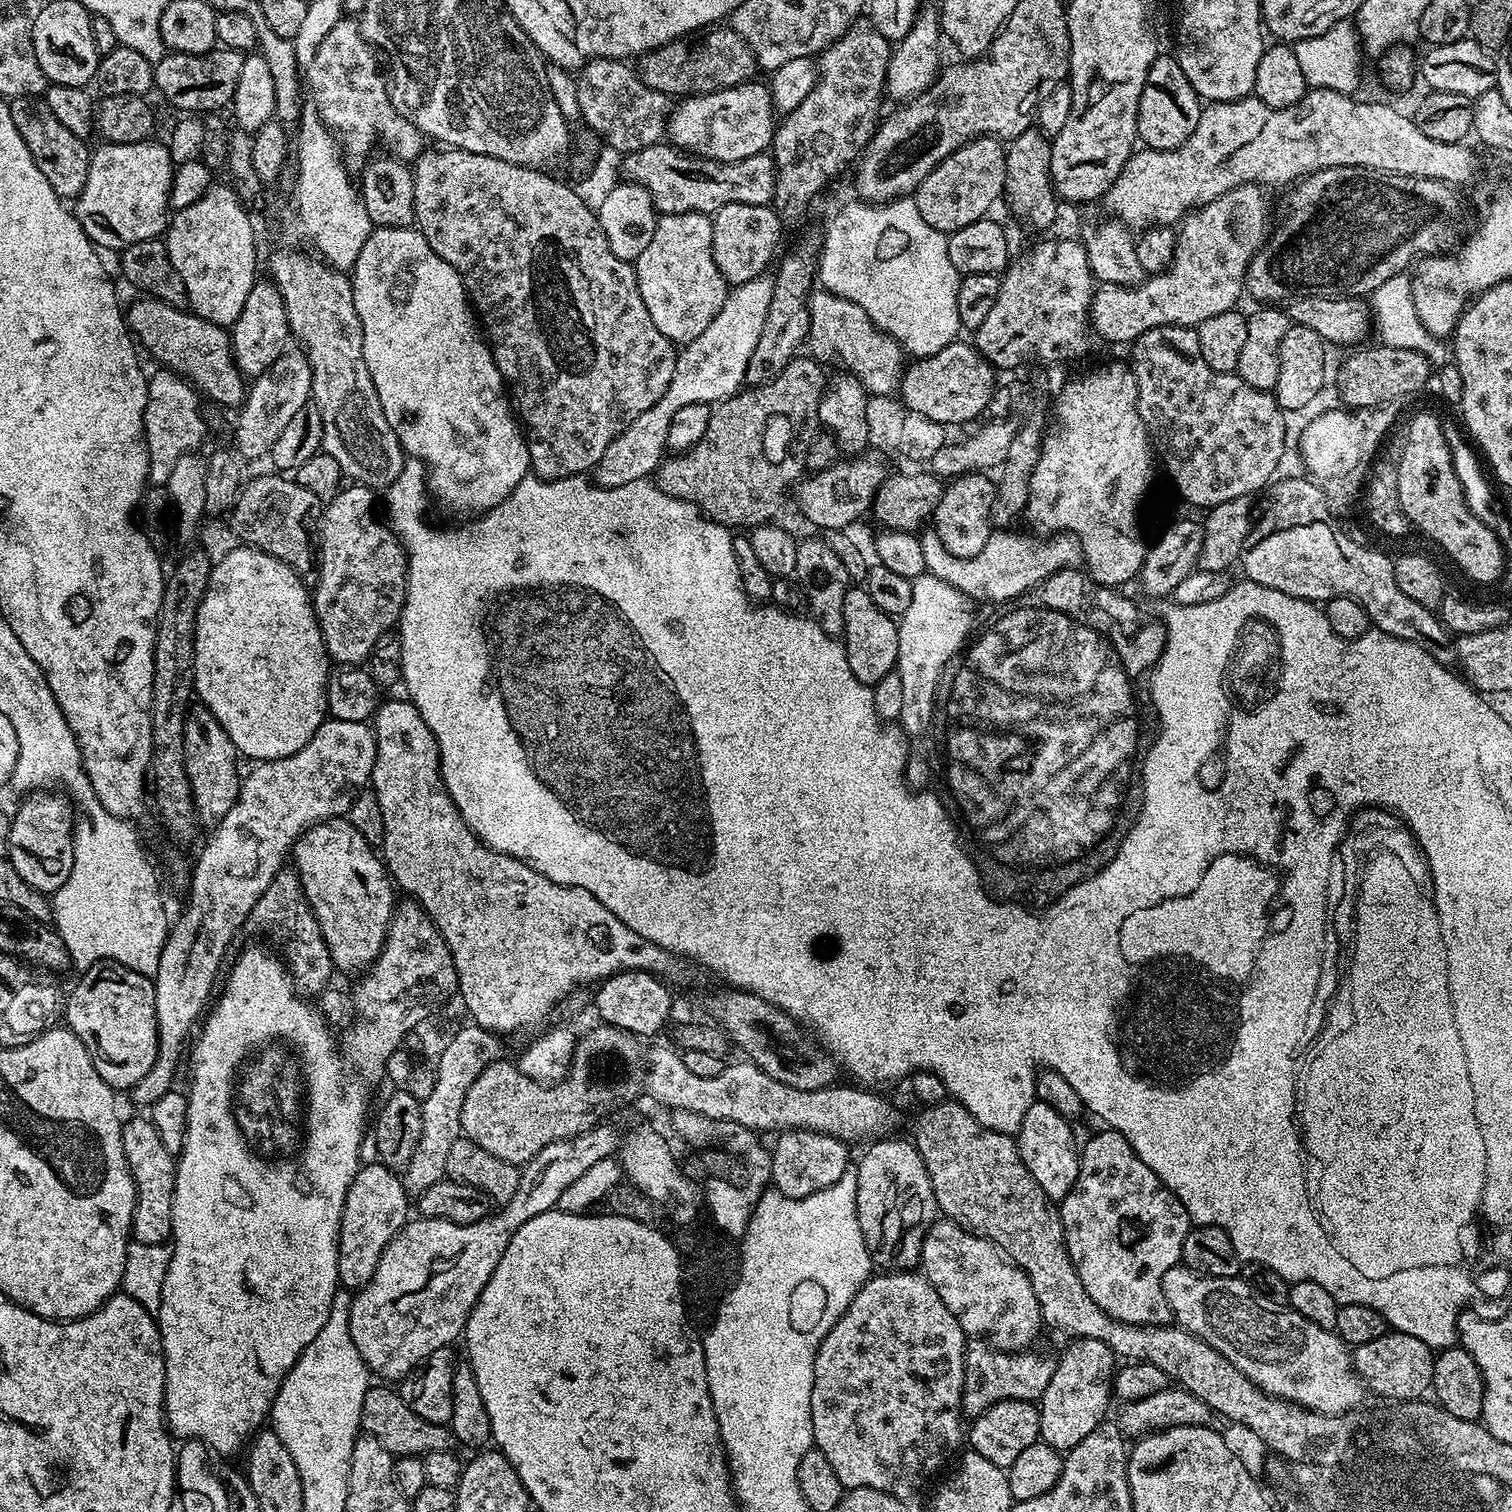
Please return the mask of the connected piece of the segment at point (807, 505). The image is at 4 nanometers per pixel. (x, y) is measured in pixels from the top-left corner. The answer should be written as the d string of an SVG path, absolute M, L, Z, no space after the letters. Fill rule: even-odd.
M861 454L851 458L840 458L837 464L832 464L829 468L814 473L813 476L805 475L794 492L794 500L796 496L797 502L800 503L801 514L814 527L821 530L851 529L851 524L863 512L867 513L871 509L872 499L876 497L877 490L890 475L889 469L884 469L883 462L885 463L879 455Z

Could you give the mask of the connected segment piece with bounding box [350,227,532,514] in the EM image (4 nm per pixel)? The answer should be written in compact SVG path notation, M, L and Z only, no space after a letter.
M373 227L372 233L366 238L362 246L362 254L358 254L356 265L350 269L352 281L352 301L354 310L358 310L358 318L362 322L362 354L366 358L366 370L370 370L370 378L374 382L374 390L378 390L378 402L382 402L382 410L386 414L386 422L394 430L401 448L413 460L424 463L428 490L433 501L436 500L448 512L472 512L468 514L483 514L498 506L522 482L524 476L529 475L532 463L528 453L528 442L522 425L510 403L509 393L506 391L506 381L498 370L496 359L492 356L492 349L482 335L481 325L474 315L474 309L464 290L464 282L459 274L426 242L426 238L415 227L411 228L378 228Z

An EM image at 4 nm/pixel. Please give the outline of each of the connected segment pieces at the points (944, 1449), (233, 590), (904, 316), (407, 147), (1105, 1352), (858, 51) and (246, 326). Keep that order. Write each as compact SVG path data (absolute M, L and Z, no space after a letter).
M888 1270L883 1274L873 1275L861 1286L836 1325L824 1335L814 1358L814 1378L810 1390L812 1439L815 1447L820 1448L822 1454L826 1454L830 1466L834 1466L834 1474L838 1474L838 1482L842 1482L845 1489L873 1488L888 1492L892 1496L909 1498L908 1496L914 1495L947 1462L948 1456L957 1451L956 1456L961 1451L960 1443L963 1445L966 1440L966 1420L962 1415L965 1347L966 1337L958 1318L950 1314L946 1302L938 1298L938 1290L934 1290L934 1286L919 1271Z
M239 546L226 558L213 563L208 589L202 598L201 605L198 606L197 612L196 655L193 658L194 692L199 703L211 710L214 718L225 728L230 742L236 747L236 751L241 757L249 756L252 762L277 760L302 750L302 746L306 746L306 742L310 742L310 738L318 730L318 726L324 723L326 719L328 710L326 690L328 689L328 677L330 675L328 664L330 665L330 657L328 651L324 649L324 639L320 633L320 623L316 621L316 610L312 606L309 585L301 580L298 573L289 564L266 554L262 550L247 546Z
M911 195L902 196L895 200L890 200L886 204L870 204L867 202L855 202L856 204L848 204L832 221L828 224L828 233L824 236L824 245L821 243L818 248L818 280L827 291L833 292L835 296L846 298L850 302L854 302L858 306L862 306L862 310L866 310L866 314L870 314L870 318L887 334L893 336L898 341L905 353L912 358L923 358L938 354L938 350L942 350L947 344L953 343L957 339L956 332L961 331L960 319L958 318L958 286L960 285L962 274L954 266L954 262L950 262L950 254L948 253L948 236L939 232L930 226L929 223L922 218L918 212L918 206L915 199Z
M341 18L316 48L316 54L306 68L306 80L312 83L312 96L316 99L314 111L336 137L352 170L359 169L362 161L373 155L372 147L379 140L388 147L385 149L391 155L405 162L415 161L426 148L424 133L402 118L393 107L387 83L380 78L374 55L372 46L360 32L359 23L352 18Z
M1094 1338L1073 1339L1064 1353L1059 1353L1056 1369L1050 1378L1050 1386L1041 1394L1040 1440L1049 1444L1056 1452L1067 1454L1086 1434L1090 1434L1100 1424L1105 1423L1108 1400L1113 1399L1112 1378L1116 1375L1118 1357Z
M867 19L855 20L829 48L818 56L818 75L814 90L802 98L793 112L779 121L776 135L772 137L770 155L776 161L776 195L774 207L777 213L800 216L804 207L847 166L859 157L868 139L876 131L881 119L880 99L885 99L888 82L888 63L893 45Z
M257 279L255 286L246 298L246 306L242 306L242 314L230 326L230 343L232 359L245 377L255 378L263 374L289 347L290 329L286 318L284 295L271 279Z

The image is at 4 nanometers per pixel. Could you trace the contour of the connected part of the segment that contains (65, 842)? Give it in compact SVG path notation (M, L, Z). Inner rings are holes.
M36 790L21 799L24 801L20 809L11 813L10 850L6 857L23 880L45 894L56 893L66 878L70 878L70 870L74 866L74 808L67 795L52 795L56 794Z

